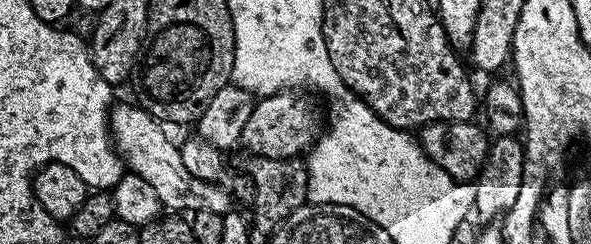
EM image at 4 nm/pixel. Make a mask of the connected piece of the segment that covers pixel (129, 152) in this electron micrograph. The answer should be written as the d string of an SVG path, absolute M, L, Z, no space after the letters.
M115 103L110 109L108 123L110 139L118 155L122 157L125 167L151 184L163 209L174 214L212 211L220 216L225 216L231 211L231 193L217 183L192 178L192 174L188 174L188 169L184 166L184 158L180 158L179 145L173 144L166 137L167 129L154 117L149 116L137 103Z

